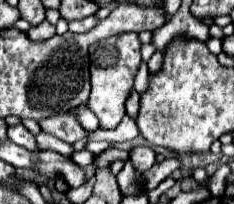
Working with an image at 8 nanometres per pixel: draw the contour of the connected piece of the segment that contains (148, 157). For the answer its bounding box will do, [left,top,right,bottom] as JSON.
[130,146,156,172]

